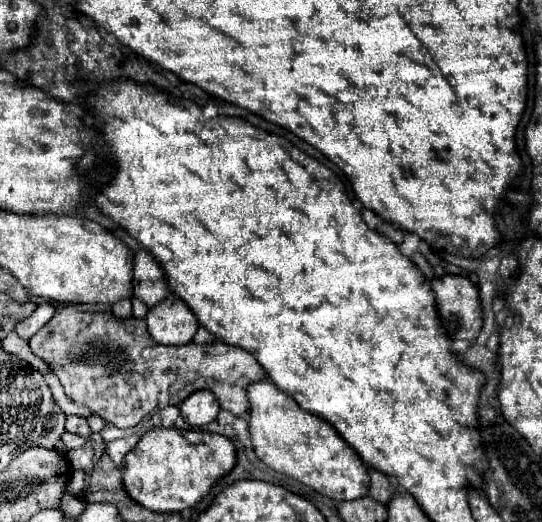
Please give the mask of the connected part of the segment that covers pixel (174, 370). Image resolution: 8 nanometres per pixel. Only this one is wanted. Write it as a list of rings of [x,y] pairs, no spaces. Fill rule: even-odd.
[[[71,306],[57,310],[57,314],[45,324],[31,340],[29,346],[33,354],[47,362],[51,372],[61,380],[65,394],[79,406],[87,406],[93,414],[99,414],[105,422],[117,428],[137,426],[147,414],[161,410],[165,406],[181,406],[183,400],[195,390],[209,390],[223,410],[241,416],[249,410],[245,388],[247,384],[261,380],[265,376],[263,368],[253,360],[253,356],[241,348],[229,346],[221,340],[211,344],[183,344],[183,346],[163,346],[151,340],[143,320],[137,318],[115,318],[109,312],[79,312]]]

